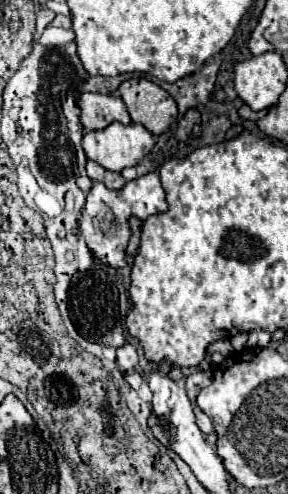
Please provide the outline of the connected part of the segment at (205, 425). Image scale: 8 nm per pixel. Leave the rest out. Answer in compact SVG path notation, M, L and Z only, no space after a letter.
M194 405L194 415L196 415L196 423L198 423L200 431L210 433L210 431L212 431L212 421L210 421L210 417L208 417L204 411L200 411L198 405Z

